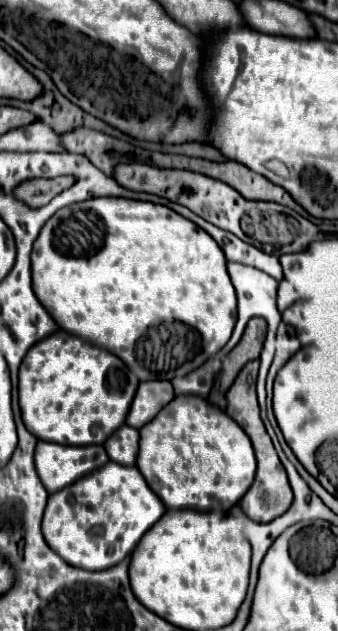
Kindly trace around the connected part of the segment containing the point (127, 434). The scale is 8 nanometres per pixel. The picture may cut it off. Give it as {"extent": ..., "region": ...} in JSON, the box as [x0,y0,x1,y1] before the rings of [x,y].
{"extent":[104,424,138,466],"region":[[[128,424],[120,426],[120,430],[116,430],[116,434],[112,434],[112,438],[108,438],[108,442],[104,442],[104,448],[108,450],[110,460],[124,464],[124,466],[132,466],[136,462],[138,430]]]}

